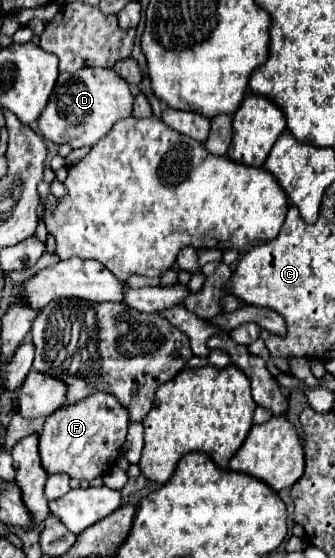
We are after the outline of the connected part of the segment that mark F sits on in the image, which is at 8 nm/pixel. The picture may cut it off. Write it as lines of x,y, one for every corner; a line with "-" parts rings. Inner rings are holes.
94,393
76,405
60,407
46,417
44,429
38,435
40,459
48,475
66,473
78,481
92,481
104,475
122,453
128,433
128,411
114,399
114,395

